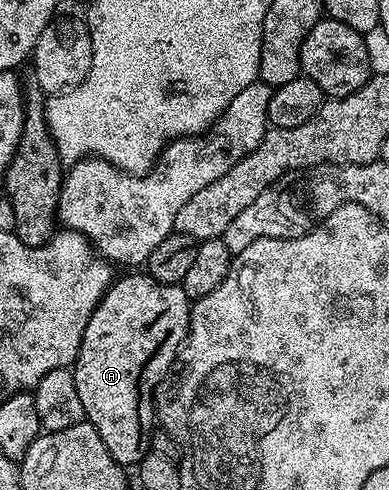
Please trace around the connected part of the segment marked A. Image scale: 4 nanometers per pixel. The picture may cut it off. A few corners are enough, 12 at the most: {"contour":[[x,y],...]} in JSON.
{"contour":[[118,276],[71,368],[111,459],[151,451],[191,298]]}

